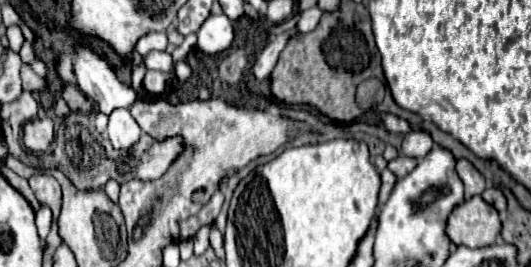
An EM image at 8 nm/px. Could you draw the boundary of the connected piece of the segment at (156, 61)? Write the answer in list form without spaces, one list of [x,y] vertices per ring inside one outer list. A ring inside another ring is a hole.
[[[150,51],[146,57],[140,57],[138,53],[134,53],[134,59],[132,63],[144,63],[148,69],[156,69],[156,71],[162,71],[162,73],[168,73],[174,69],[174,61],[172,61],[172,55],[168,51]]]

